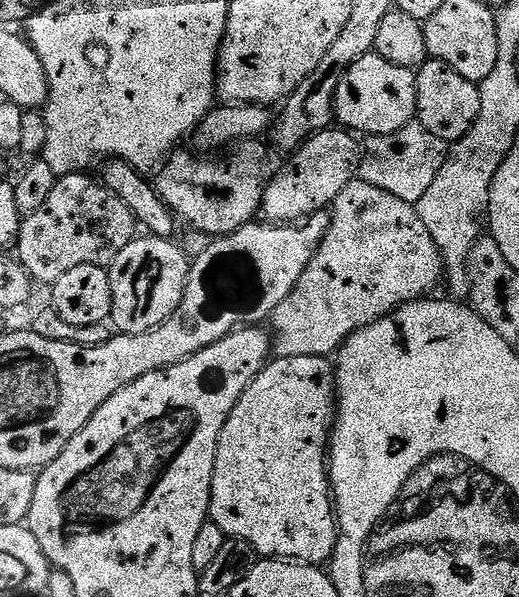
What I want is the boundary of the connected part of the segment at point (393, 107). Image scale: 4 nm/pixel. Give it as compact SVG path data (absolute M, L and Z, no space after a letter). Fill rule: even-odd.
M376 54L359 58L359 62L355 62L355 66L351 66L339 82L333 115L342 129L366 137L391 135L407 127L417 115L417 77L414 69L395 66L387 62L387 58Z

